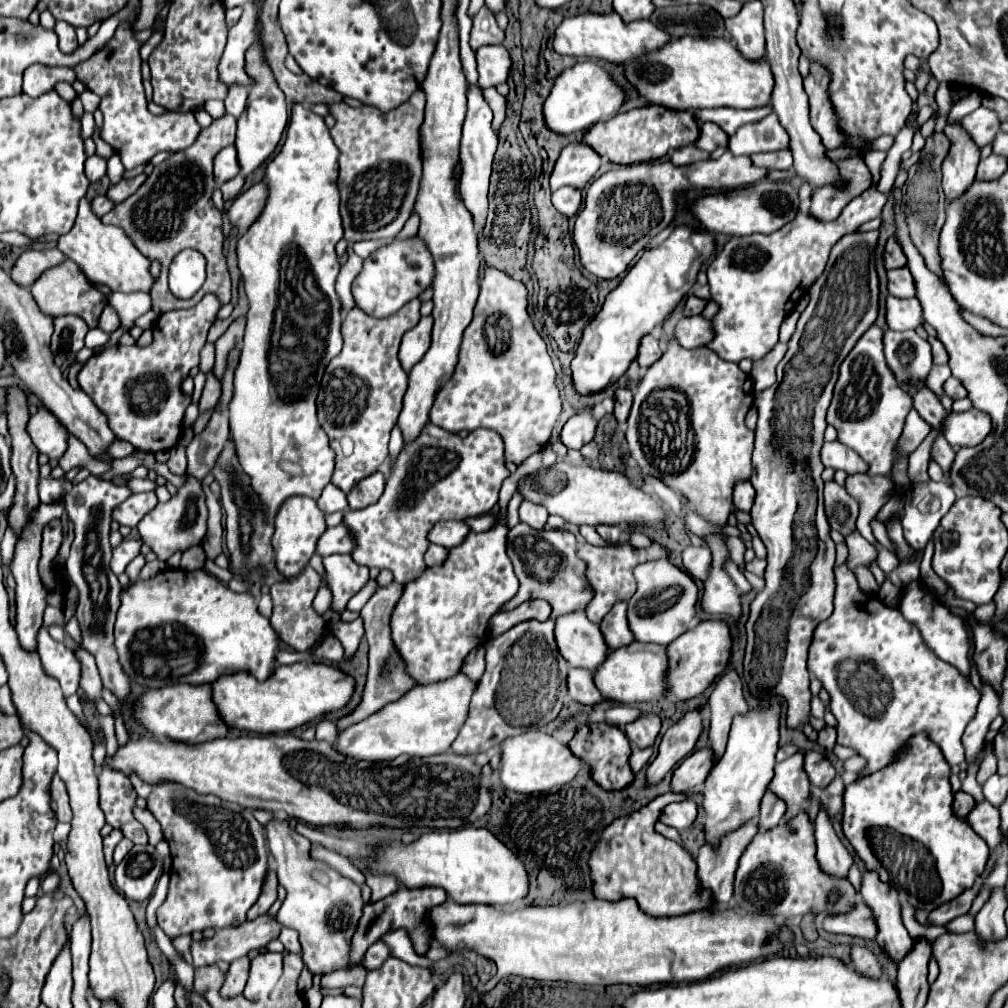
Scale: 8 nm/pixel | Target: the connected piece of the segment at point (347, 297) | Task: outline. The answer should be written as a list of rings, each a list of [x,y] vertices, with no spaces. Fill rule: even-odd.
[[[348,244],[346,252],[348,252],[348,262],[340,268],[340,274],[338,274],[338,280],[336,280],[336,286],[338,286],[336,290],[338,290],[340,302],[344,302],[344,312],[348,312],[350,308],[354,308],[350,286],[352,286],[352,280],[356,278],[356,274],[362,268],[362,258],[352,250],[352,244]]]

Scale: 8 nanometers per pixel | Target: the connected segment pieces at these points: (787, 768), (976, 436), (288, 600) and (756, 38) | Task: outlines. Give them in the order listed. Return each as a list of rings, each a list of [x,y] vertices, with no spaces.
[[[800,752],[774,766],[774,778],[772,784],[768,784],[768,790],[776,798],[786,802],[786,814],[782,824],[788,824],[802,812],[802,804],[810,796],[810,782],[806,772],[802,770]]]
[[[976,408],[966,412],[948,412],[942,422],[942,434],[952,446],[976,446],[988,432],[990,420]]]
[[[308,566],[294,580],[276,582],[270,588],[270,596],[272,596],[272,602],[274,602],[274,610],[272,610],[270,622],[280,632],[280,638],[286,644],[290,644],[294,650],[298,650],[298,652],[308,650],[314,644],[314,640],[322,634],[322,630],[326,628],[322,616],[312,608],[312,600],[314,600],[316,592],[318,592],[318,586],[320,586],[320,576],[318,576],[318,572],[312,566]]]
[[[748,2],[742,6],[738,16],[726,20],[726,30],[730,32],[740,52],[750,58],[758,60],[764,56],[764,6],[760,2]]]

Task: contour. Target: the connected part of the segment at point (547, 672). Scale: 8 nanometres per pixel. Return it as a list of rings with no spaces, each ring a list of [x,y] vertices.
[[[552,620],[520,622],[514,628],[510,628],[508,632],[500,634],[498,638],[488,640],[488,644],[486,644],[486,672],[480,678],[480,684],[472,696],[470,716],[468,716],[464,728],[460,730],[458,738],[454,740],[452,750],[456,754],[480,754],[480,752],[498,748],[504,740],[508,740],[512,736],[520,736],[524,732],[538,730],[538,728],[546,726],[548,722],[552,722],[558,716],[558,712],[564,706],[564,700],[568,694],[566,678],[568,678],[568,664],[558,652]]]

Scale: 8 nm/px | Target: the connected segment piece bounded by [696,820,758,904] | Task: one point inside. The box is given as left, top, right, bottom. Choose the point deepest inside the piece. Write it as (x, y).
(716, 868)

